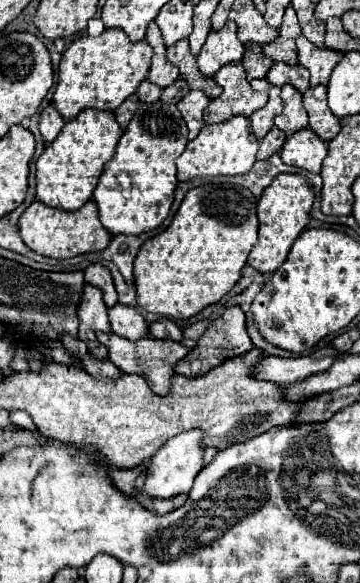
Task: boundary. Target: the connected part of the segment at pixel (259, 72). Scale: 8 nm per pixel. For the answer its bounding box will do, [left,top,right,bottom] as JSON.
[242,44,274,80]

